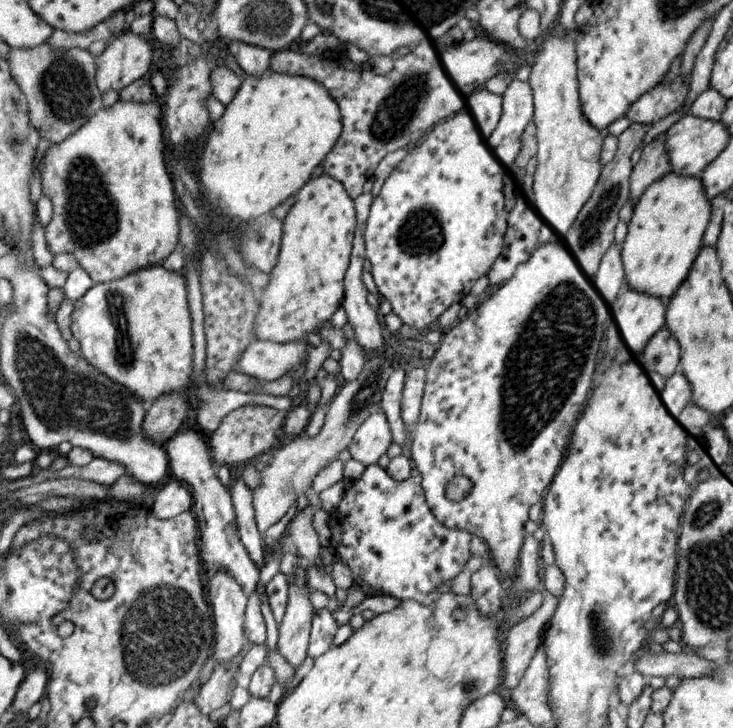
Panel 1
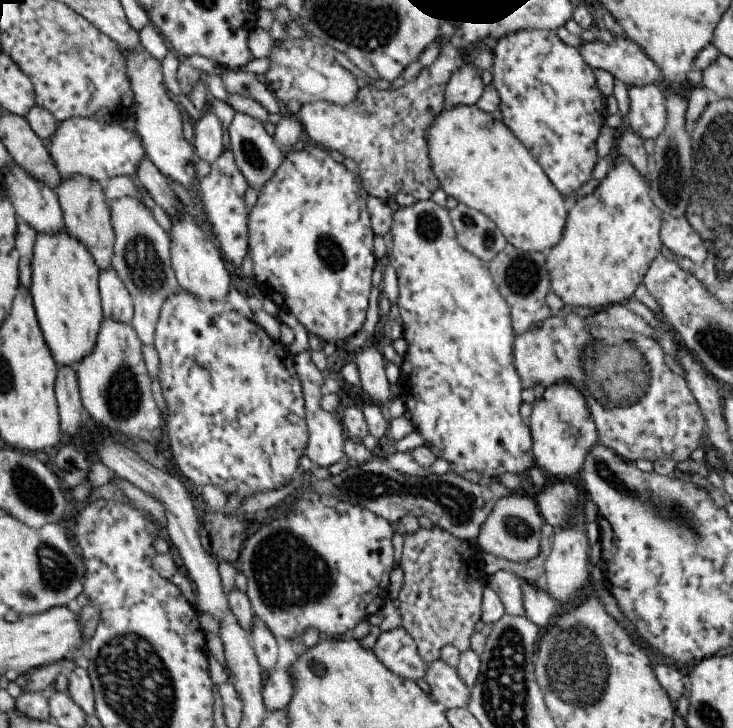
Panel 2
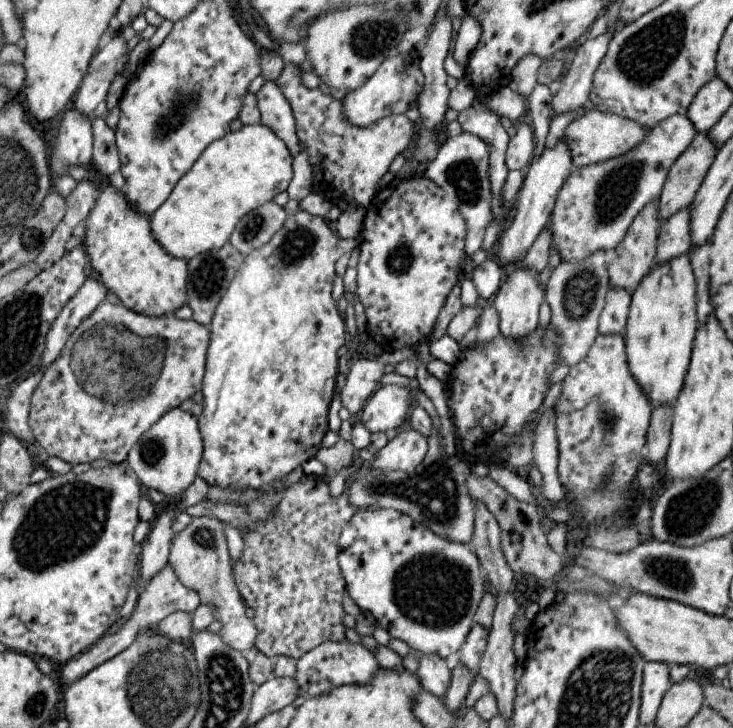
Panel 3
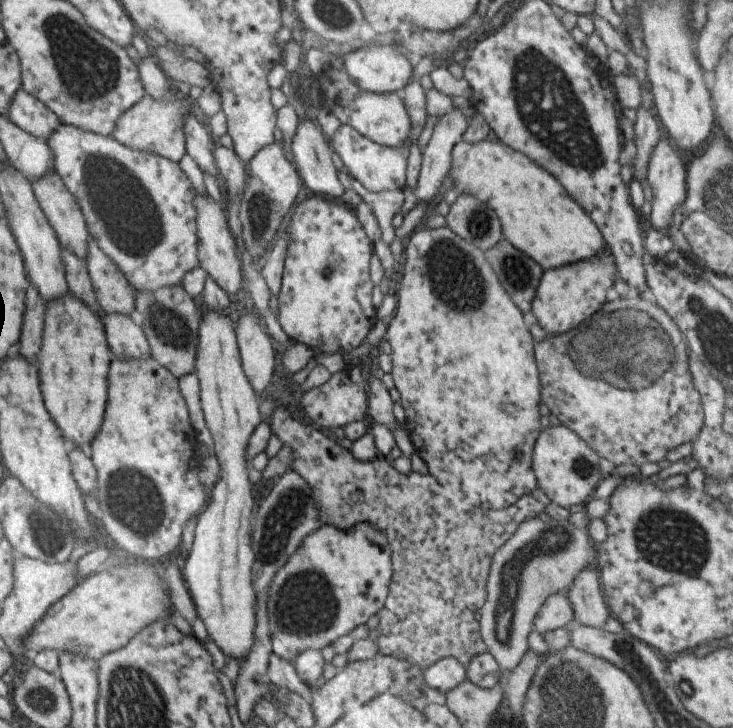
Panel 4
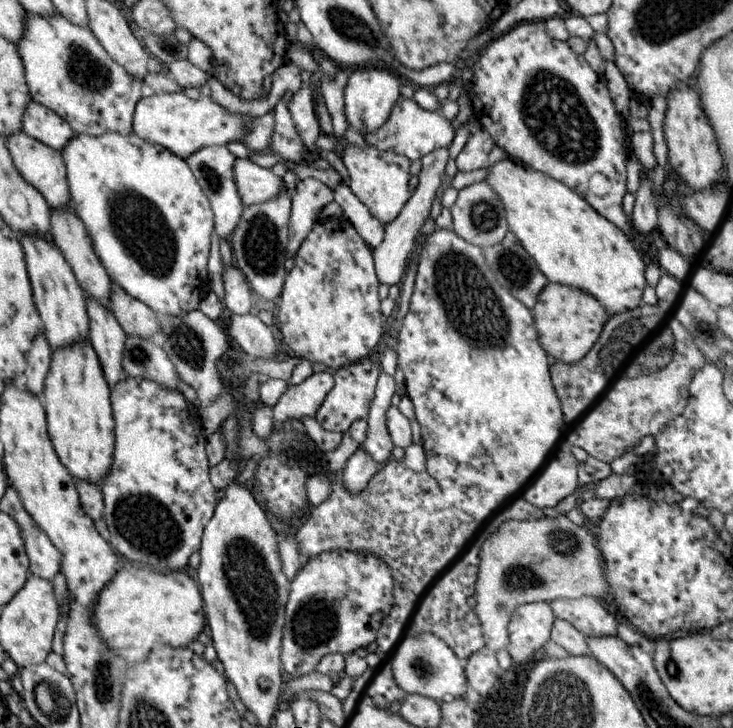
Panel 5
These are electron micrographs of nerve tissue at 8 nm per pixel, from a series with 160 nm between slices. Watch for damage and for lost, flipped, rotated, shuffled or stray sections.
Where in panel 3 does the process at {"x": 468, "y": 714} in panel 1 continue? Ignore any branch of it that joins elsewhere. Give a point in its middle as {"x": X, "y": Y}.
{"x": 435, "y": 674}

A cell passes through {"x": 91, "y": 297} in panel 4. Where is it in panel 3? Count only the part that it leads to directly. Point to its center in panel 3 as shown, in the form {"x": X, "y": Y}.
{"x": 673, "y": 238}

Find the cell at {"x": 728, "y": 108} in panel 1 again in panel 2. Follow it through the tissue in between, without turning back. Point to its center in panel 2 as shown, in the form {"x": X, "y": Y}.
{"x": 25, "y": 147}

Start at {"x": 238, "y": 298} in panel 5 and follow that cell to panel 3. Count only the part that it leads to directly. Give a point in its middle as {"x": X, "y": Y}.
{"x": 543, "y": 183}

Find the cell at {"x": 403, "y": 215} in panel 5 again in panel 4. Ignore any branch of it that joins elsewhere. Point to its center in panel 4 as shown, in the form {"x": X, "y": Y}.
{"x": 449, "y": 129}

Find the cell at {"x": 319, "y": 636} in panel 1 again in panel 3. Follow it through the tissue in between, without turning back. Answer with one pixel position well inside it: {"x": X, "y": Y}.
{"x": 333, "y": 663}

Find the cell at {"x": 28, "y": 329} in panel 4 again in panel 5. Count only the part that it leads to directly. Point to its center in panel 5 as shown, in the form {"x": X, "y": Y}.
{"x": 39, "y": 362}

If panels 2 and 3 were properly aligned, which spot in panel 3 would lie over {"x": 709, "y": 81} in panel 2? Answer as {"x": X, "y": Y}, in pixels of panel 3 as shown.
{"x": 23, "y": 81}

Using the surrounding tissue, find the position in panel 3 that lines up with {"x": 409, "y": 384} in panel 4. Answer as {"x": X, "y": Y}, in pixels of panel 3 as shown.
{"x": 323, "y": 384}

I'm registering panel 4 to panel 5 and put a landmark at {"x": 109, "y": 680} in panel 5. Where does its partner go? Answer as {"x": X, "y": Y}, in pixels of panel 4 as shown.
{"x": 100, "y": 674}

